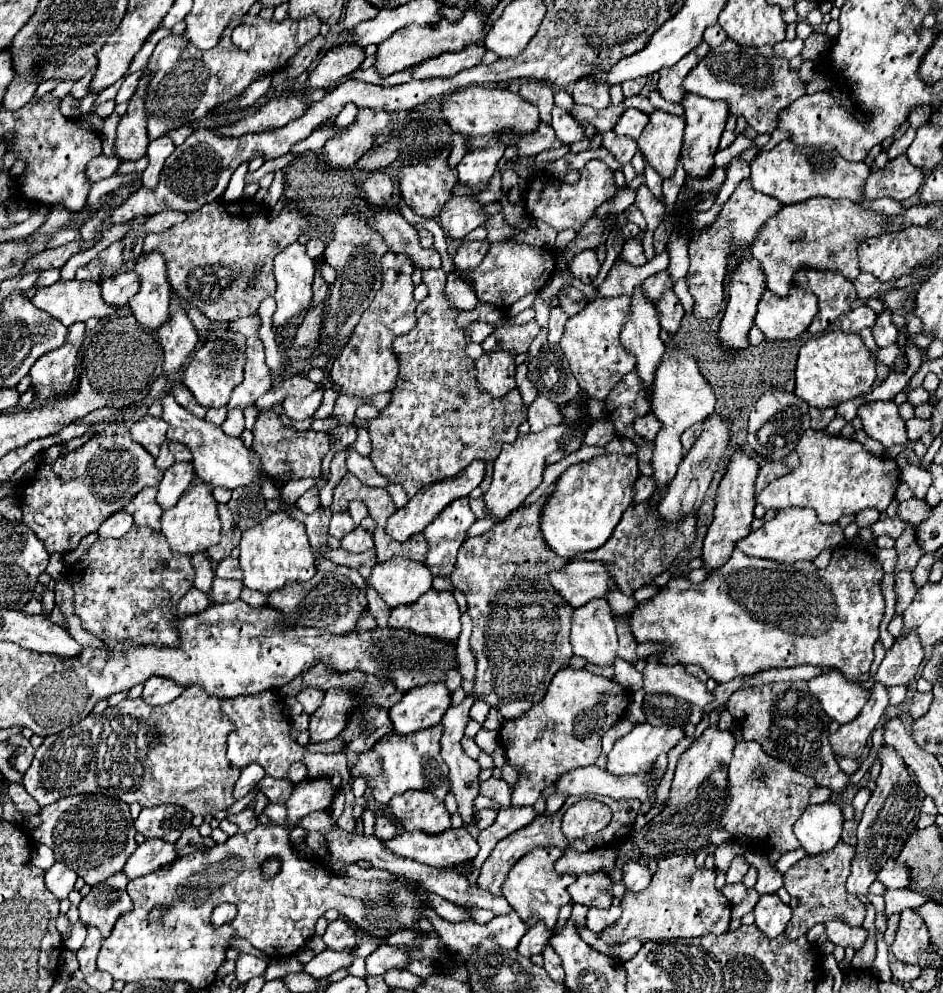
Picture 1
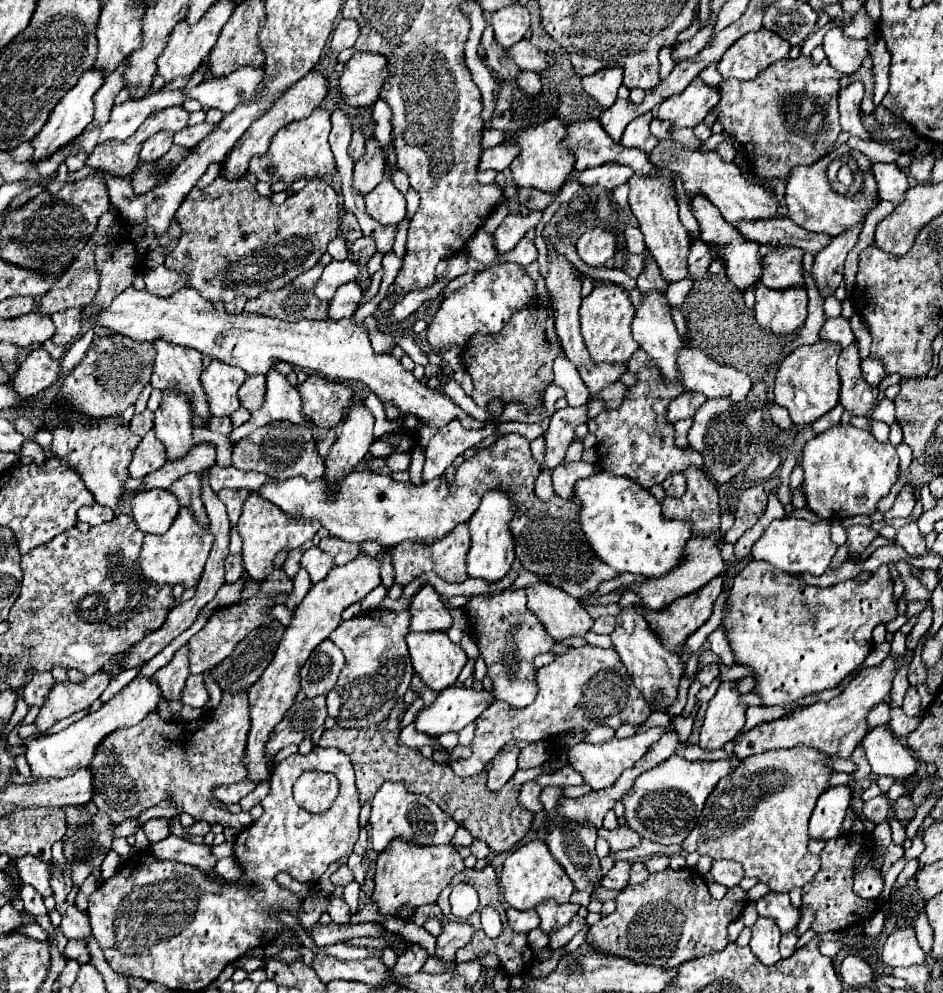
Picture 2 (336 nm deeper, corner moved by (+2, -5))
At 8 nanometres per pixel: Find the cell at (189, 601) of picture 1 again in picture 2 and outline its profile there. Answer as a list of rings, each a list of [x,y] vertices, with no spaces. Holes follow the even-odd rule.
[[[184,645],[183,648],[179,648],[175,652],[171,662],[155,672],[155,680],[158,680],[159,687],[164,696],[168,697],[168,700],[179,700],[181,698],[185,680],[189,676],[188,653],[189,648]]]

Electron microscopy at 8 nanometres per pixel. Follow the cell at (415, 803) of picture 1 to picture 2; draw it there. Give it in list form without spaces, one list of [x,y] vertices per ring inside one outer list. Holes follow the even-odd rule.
[[[395,838],[383,854],[377,858],[375,868],[375,892],[373,900],[379,904],[379,910],[383,914],[397,914],[403,904],[409,904],[413,908],[433,904],[441,890],[451,882],[455,874],[463,870],[463,858],[457,854],[457,850],[447,846],[411,846],[409,842],[403,842],[401,838]]]

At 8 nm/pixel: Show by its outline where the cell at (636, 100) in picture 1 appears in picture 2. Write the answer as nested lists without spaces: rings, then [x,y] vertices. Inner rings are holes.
[[[653,118],[651,122],[651,134],[657,138],[657,140],[665,140],[671,136],[671,122],[663,122],[659,118]]]

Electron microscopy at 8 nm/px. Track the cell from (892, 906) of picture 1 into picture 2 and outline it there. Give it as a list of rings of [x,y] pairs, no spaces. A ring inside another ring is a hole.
[[[823,940],[823,942],[819,944],[821,954],[823,954],[823,956],[831,956],[831,958],[835,958],[835,956],[841,952],[841,948],[843,948],[843,944],[837,942],[837,940]]]

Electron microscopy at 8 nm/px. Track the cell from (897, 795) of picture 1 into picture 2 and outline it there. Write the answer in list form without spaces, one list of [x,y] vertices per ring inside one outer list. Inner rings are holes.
[[[905,794],[893,802],[893,814],[901,824],[907,824],[917,814],[917,806],[915,806],[911,794]]]

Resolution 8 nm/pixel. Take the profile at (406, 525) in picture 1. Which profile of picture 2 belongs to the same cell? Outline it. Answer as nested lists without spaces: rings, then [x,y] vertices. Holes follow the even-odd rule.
[[[383,548],[377,556],[367,556],[359,554],[355,560],[343,564],[343,566],[333,566],[333,570],[313,584],[313,588],[307,592],[303,602],[297,606],[295,616],[285,630],[279,648],[271,660],[271,664],[265,668],[261,674],[259,682],[249,688],[249,710],[251,710],[251,730],[249,730],[249,740],[247,740],[247,756],[245,764],[249,768],[247,780],[251,782],[261,782],[269,778],[269,760],[265,758],[265,742],[269,732],[283,720],[283,714],[287,708],[293,704],[295,694],[299,692],[299,672],[301,666],[307,662],[309,654],[329,638],[329,634],[339,626],[341,622],[341,612],[363,600],[377,584],[381,584],[381,560],[385,558],[389,550]]]

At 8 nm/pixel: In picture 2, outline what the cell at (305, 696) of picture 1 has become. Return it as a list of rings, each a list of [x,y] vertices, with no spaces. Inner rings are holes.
[[[331,640],[321,642],[301,668],[301,690],[305,698],[327,694],[335,686],[343,662],[343,652]]]

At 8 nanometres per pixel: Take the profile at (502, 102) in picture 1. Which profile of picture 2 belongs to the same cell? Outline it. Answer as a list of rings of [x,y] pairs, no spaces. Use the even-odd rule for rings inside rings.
[[[549,118],[539,126],[531,126],[531,130],[523,130],[523,134],[505,134],[507,142],[515,142],[521,148],[519,158],[515,158],[515,162],[511,164],[513,180],[517,186],[539,188],[543,192],[555,192],[563,186],[567,174],[573,170],[575,164],[571,150],[561,146],[565,134],[567,134],[565,124],[559,118]]]

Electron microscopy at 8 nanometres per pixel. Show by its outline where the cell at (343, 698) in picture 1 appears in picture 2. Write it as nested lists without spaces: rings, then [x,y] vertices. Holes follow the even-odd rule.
[[[375,608],[369,612],[361,612],[359,616],[345,620],[337,626],[337,630],[331,632],[331,640],[343,650],[345,654],[345,666],[339,674],[339,680],[335,688],[327,694],[327,714],[337,720],[343,728],[367,728],[383,722],[387,714],[393,710],[395,702],[403,698],[403,694],[409,688],[413,666],[405,644],[405,634],[409,634],[409,612],[393,612],[385,608]]]

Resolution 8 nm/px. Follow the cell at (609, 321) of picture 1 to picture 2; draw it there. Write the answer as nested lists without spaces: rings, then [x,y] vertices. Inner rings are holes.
[[[605,282],[593,288],[593,292],[587,298],[583,298],[579,312],[581,312],[581,334],[591,354],[591,360],[607,364],[627,364],[633,352],[639,348],[639,344],[633,340],[631,334],[631,320],[635,310],[627,298],[627,290],[623,290],[613,282]]]

